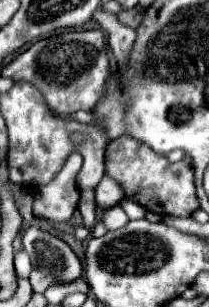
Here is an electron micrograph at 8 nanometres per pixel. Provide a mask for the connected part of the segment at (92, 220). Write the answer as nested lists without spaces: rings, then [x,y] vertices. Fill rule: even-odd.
[[[92,189],[82,190],[78,210],[83,217],[85,227],[89,229],[96,224],[95,209],[95,191]]]

